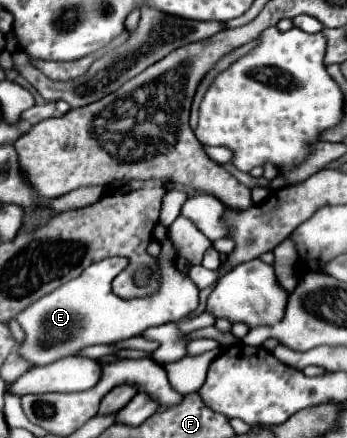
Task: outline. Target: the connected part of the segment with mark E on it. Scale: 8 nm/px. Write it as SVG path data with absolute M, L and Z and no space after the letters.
M167 235L161 241L159 253L159 267L163 271L161 285L153 295L135 299L119 299L111 291L111 281L119 275L119 271L129 265L127 257L109 257L93 263L77 279L67 281L65 285L41 297L17 315L17 321L27 335L23 345L19 347L19 353L33 365L47 365L67 355L73 355L83 347L137 337L149 327L189 317L199 305L199 289L185 273L175 267L175 257L175 245Z

